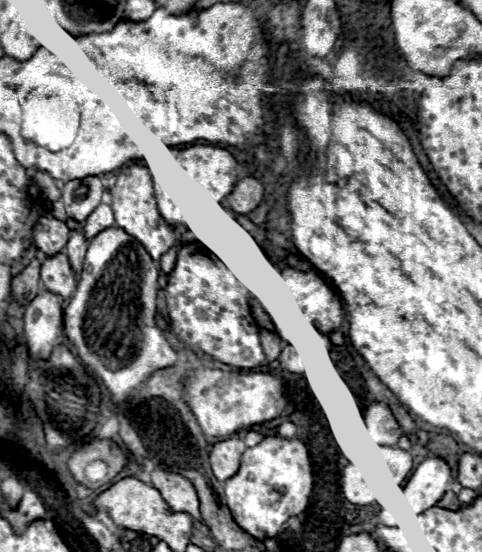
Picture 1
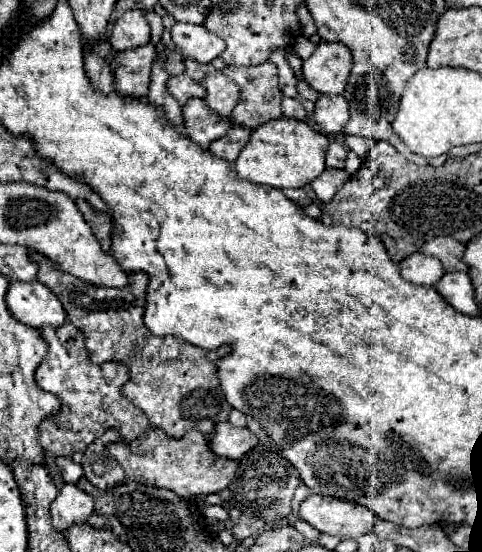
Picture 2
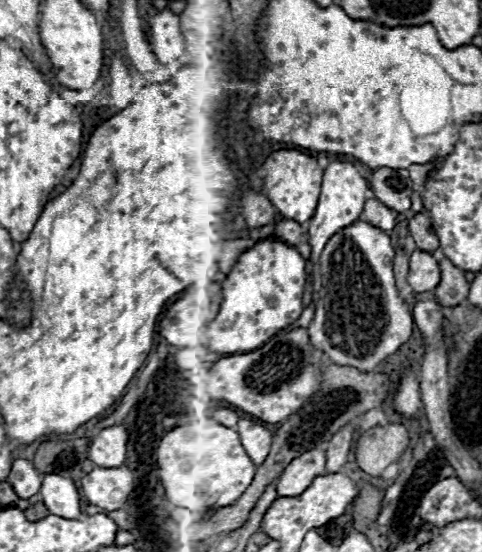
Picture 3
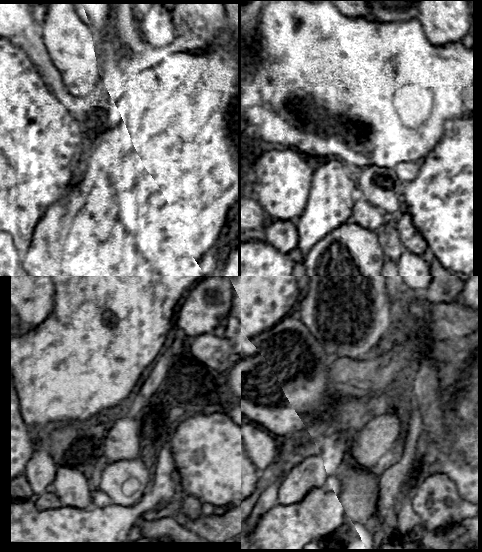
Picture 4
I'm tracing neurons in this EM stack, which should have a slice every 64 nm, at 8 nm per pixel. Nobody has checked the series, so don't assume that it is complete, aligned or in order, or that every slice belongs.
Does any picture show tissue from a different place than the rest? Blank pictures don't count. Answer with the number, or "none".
2

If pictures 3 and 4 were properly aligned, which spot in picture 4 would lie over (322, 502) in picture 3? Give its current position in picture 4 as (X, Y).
(321, 512)

